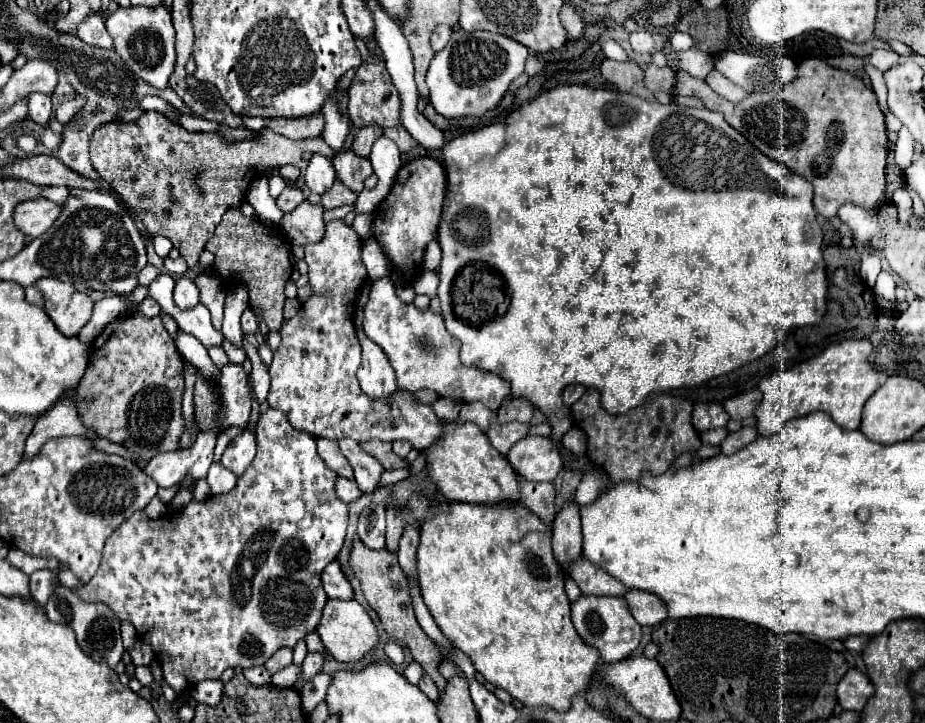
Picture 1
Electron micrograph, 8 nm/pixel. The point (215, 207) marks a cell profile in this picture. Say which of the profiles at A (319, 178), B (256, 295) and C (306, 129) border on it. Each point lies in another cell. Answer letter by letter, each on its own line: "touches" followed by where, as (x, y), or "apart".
A: touches (317, 153)
B: touches (217, 225)
C: touches (288, 137)

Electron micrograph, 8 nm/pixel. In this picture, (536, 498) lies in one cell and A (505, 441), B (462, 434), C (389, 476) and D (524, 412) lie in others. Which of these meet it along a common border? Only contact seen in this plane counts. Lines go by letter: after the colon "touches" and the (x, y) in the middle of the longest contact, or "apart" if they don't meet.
A: apart
B: touches (519, 490)
C: apart
D: apart

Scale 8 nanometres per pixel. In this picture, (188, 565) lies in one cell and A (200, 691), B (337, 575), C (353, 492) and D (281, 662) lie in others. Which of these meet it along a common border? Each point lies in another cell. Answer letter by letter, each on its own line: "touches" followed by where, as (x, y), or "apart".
A: touches (202, 681)
B: touches (321, 580)
C: touches (337, 492)
D: touches (275, 651)

